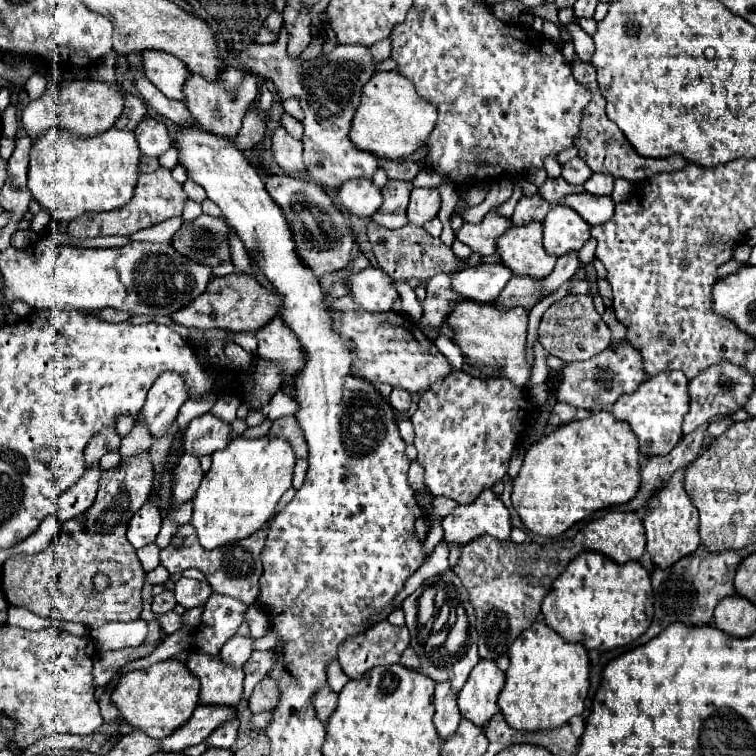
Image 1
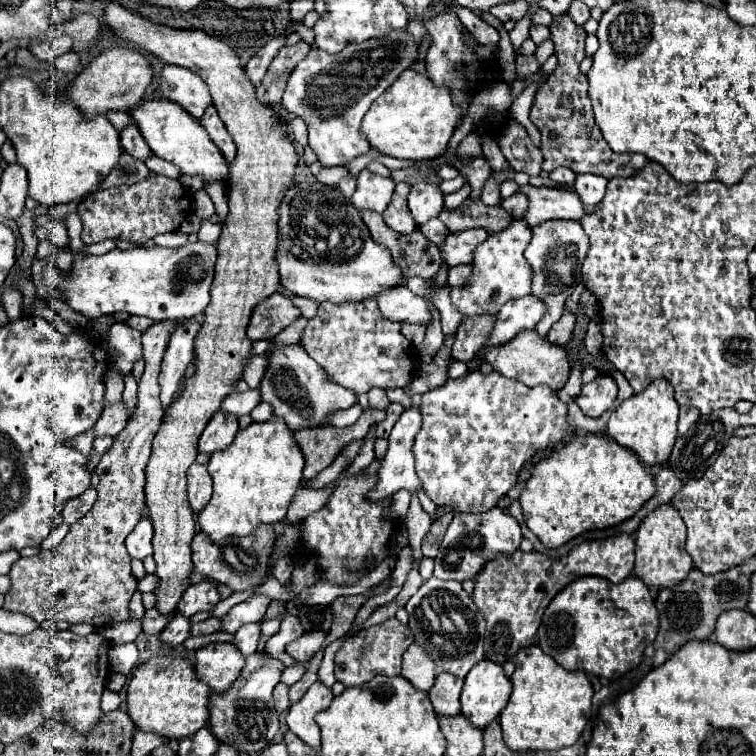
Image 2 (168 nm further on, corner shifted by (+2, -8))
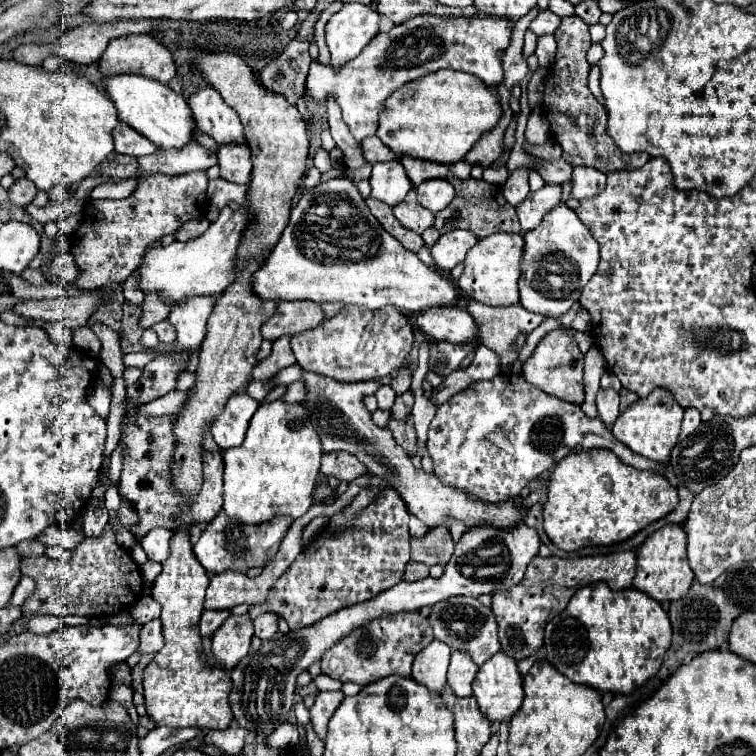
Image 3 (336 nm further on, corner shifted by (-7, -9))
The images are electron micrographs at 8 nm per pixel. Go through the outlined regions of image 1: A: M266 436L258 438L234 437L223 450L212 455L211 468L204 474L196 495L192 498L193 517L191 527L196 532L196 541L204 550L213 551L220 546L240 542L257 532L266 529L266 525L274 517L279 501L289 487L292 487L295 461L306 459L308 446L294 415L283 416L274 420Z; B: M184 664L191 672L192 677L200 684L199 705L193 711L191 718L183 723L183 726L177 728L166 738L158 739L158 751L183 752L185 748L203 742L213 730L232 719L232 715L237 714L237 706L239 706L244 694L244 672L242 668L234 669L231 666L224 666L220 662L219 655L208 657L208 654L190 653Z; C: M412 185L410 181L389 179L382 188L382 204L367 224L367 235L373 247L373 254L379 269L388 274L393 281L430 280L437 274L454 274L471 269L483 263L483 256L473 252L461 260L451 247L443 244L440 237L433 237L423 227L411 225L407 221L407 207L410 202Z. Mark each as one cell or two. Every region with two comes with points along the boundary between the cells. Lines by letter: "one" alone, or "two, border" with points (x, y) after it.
A: two, border (266, 435), (282, 437), (298, 458)
B: two, border (199, 705), (234, 704), (236, 706)
C: two, border (370, 221), (388, 229), (401, 227), (407, 222)

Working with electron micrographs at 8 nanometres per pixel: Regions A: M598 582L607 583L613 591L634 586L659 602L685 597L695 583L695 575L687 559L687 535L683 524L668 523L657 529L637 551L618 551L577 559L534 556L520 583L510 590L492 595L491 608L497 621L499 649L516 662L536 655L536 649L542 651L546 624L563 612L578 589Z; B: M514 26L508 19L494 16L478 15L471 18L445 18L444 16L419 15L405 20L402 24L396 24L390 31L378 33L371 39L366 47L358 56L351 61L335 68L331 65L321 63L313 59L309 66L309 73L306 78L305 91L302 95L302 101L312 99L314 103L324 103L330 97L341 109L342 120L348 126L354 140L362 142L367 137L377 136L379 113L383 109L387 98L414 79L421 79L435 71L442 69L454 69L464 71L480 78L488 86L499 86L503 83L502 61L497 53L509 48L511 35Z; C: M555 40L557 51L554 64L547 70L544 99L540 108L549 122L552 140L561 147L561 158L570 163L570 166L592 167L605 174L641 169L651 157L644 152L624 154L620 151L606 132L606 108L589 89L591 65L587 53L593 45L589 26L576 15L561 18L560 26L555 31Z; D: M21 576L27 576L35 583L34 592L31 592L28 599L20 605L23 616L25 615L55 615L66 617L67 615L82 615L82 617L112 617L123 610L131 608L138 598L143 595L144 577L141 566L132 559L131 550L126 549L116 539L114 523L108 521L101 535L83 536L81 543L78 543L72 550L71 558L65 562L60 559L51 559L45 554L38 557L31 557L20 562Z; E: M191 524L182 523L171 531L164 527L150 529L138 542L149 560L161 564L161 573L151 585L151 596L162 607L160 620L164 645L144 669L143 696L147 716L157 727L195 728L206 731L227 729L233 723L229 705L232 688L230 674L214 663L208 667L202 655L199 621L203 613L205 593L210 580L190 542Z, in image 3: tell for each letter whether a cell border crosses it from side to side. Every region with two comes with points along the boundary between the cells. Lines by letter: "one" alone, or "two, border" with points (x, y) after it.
A: two, border (636, 551), (635, 568), (633, 585)
B: one
C: one
D: one
E: two, border (172, 531), (168, 541), (169, 553), (161, 564)

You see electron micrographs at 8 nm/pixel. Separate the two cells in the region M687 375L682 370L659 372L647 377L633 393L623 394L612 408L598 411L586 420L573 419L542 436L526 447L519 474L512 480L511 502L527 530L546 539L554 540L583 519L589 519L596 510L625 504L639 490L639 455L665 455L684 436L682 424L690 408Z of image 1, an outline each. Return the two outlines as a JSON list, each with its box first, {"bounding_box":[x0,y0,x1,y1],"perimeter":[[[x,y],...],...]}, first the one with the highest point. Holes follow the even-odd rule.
[{"bounding_box":[609,370,690,456],"perimeter":[[[682,370],[659,372],[647,377],[633,393],[623,394],[613,403],[609,411],[615,418],[627,422],[637,437],[640,454],[646,456],[665,455],[684,436],[682,424],[690,408],[687,375]]]},{"bounding_box":[511,411,640,540],"perimeter":[[[598,411],[586,420],[573,419],[542,436],[526,447],[519,474],[512,480],[511,502],[527,530],[554,540],[583,519],[589,519],[596,510],[625,504],[639,490],[640,463],[637,437],[627,422],[615,418],[611,411]]]}]

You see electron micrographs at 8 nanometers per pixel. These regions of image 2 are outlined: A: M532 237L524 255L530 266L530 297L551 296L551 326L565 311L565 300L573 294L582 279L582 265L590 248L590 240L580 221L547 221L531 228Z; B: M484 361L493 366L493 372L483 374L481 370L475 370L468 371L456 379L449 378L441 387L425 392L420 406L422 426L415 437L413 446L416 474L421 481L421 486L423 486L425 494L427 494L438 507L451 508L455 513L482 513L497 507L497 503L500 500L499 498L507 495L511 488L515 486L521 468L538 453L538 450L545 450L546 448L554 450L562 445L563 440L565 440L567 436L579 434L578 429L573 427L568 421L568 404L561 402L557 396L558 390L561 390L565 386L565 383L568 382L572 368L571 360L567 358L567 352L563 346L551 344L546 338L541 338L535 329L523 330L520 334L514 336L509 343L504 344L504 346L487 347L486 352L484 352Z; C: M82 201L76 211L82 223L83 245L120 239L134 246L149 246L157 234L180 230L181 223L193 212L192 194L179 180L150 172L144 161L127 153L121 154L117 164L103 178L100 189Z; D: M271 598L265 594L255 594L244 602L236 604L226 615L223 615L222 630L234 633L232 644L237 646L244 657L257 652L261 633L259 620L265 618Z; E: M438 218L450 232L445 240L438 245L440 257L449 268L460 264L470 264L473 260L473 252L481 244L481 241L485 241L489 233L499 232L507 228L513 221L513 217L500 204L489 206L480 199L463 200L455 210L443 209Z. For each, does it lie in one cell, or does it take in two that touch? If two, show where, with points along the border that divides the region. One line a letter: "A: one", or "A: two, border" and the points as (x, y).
A: one
B: two, border (494, 371), (496, 370), (529, 386), (543, 383), (557, 390)
C: two, border (150, 173), (130, 184), (117, 184), (100, 189)
D: two, border (257, 622), (251, 621), (243, 624), (233, 632)
E: two, border (489, 232), (481, 228), (472, 227), (450, 233)

